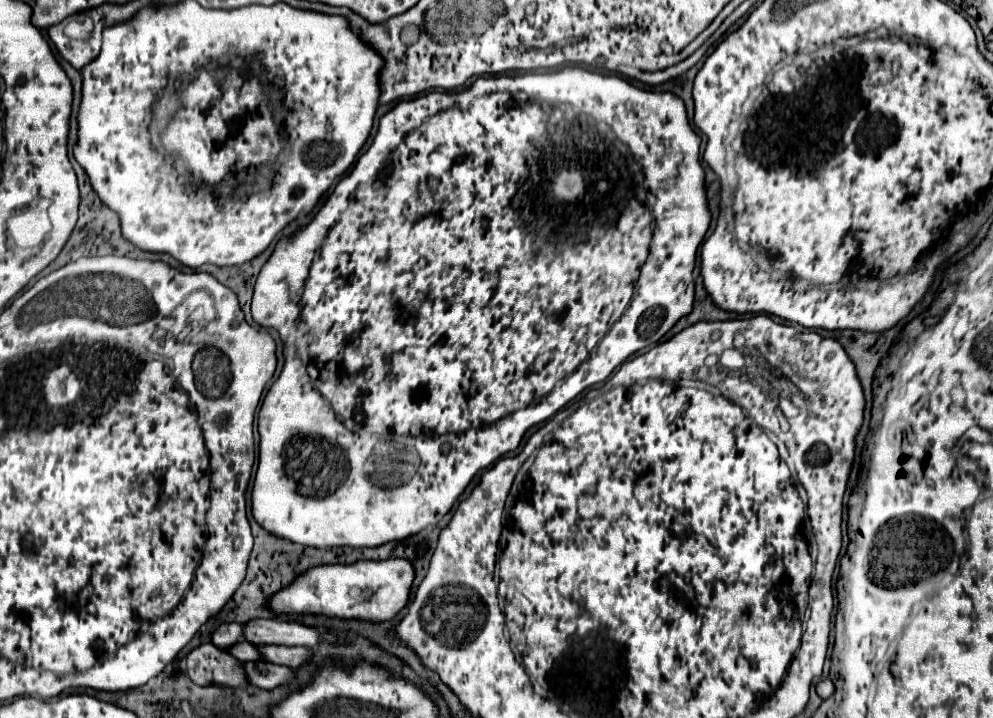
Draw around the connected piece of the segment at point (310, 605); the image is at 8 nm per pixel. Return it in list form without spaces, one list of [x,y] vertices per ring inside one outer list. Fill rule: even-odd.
[[[381,560],[381,562],[355,562],[355,564],[335,564],[319,566],[307,570],[295,584],[283,588],[275,594],[271,606],[275,612],[297,612],[297,614],[327,614],[339,618],[361,618],[361,620],[391,620],[401,612],[409,600],[409,588],[413,582],[413,566],[409,560]]]

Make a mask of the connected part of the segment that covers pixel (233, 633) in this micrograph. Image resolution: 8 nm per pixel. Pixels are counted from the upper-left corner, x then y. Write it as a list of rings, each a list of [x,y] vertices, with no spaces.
[[[221,624],[213,632],[213,644],[217,648],[229,648],[231,644],[235,644],[235,642],[241,640],[241,632],[243,632],[241,624]]]

